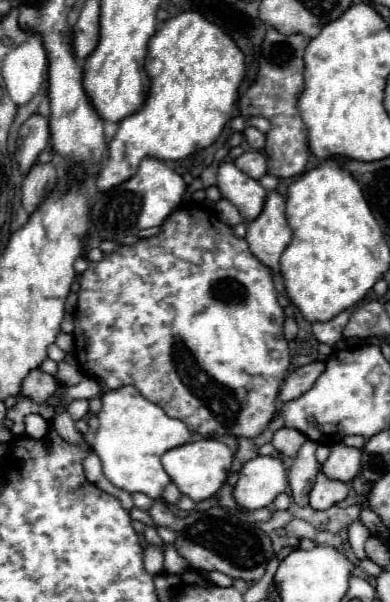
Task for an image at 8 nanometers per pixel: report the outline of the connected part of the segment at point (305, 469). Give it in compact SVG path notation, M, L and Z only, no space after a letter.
M305 442L299 454L289 462L289 486L293 492L293 500L301 506L309 504L309 490L313 488L313 478L317 476L319 464L315 458L317 444Z

